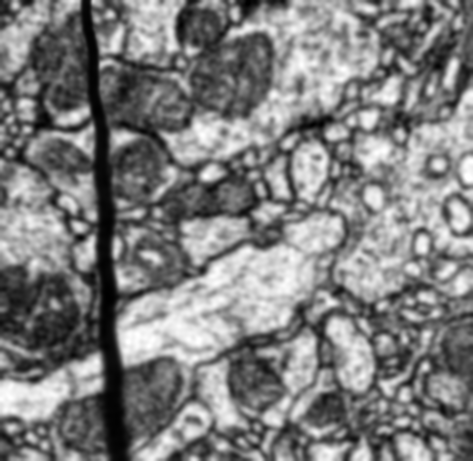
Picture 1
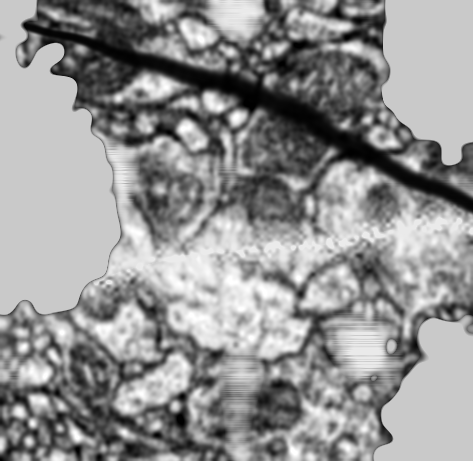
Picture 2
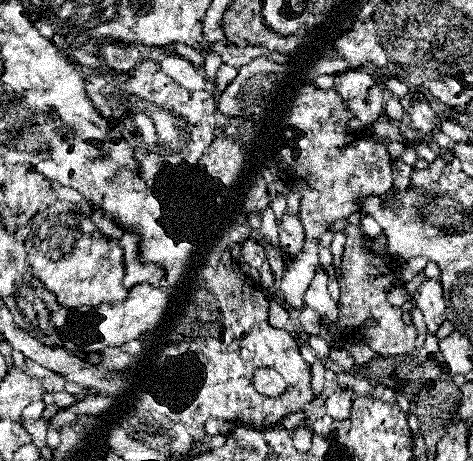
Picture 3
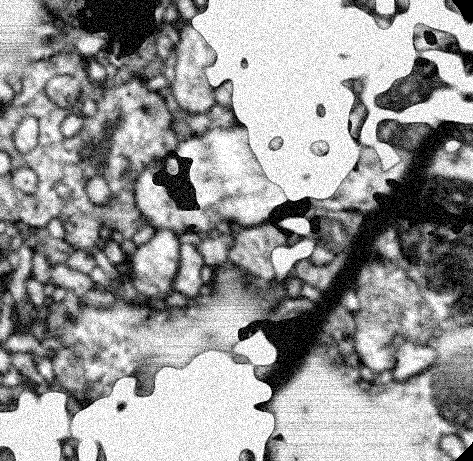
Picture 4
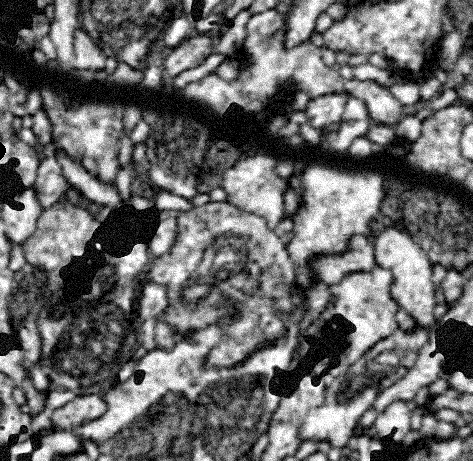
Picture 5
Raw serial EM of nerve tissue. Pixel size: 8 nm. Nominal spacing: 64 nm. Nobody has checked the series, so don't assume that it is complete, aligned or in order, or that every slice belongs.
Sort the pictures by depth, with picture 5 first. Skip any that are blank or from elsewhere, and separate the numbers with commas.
5, 3, 2, 4, 1

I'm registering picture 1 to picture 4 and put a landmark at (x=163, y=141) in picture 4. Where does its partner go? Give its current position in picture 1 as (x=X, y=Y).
(x=344, y=273)

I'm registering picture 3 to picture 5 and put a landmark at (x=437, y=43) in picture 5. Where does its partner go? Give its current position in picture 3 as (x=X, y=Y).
(x=352, y=349)

